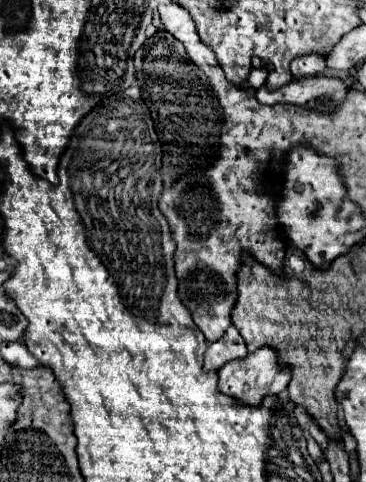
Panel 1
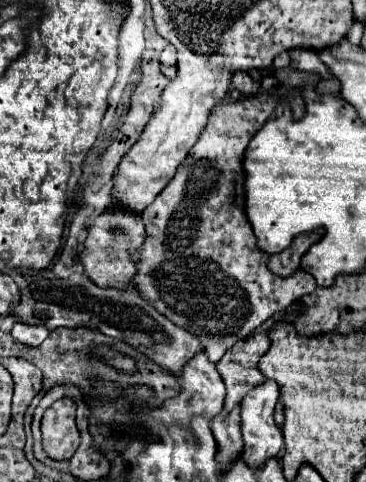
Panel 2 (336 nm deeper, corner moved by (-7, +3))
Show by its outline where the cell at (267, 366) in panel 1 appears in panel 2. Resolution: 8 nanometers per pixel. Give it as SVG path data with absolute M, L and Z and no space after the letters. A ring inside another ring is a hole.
M265 380L265 384L255 386L243 398L243 404L241 404L241 432L243 432L243 442L245 442L243 458L251 466L261 466L263 460L267 460L269 456L277 456L283 448L283 434L275 426L275 420L273 420L277 400L279 400L279 388L275 380Z

